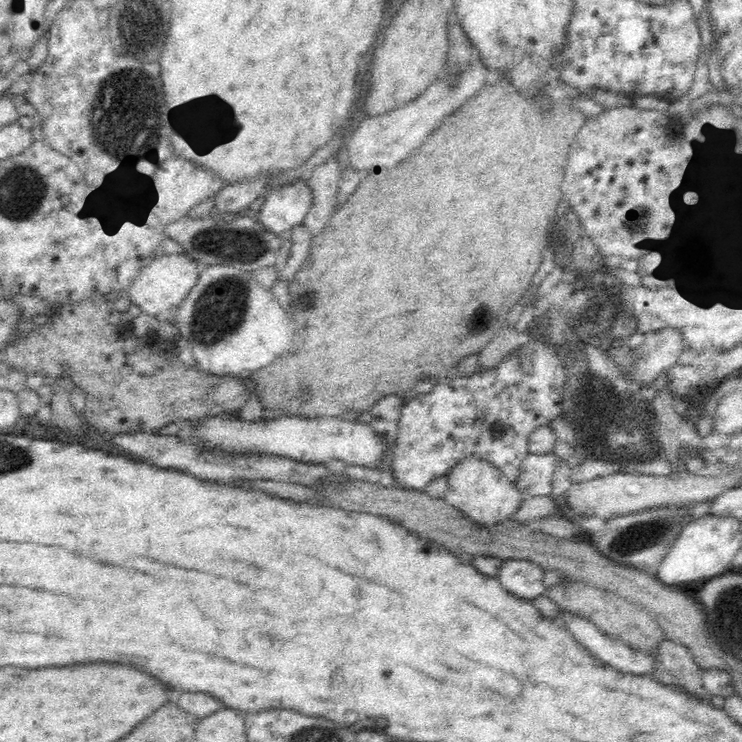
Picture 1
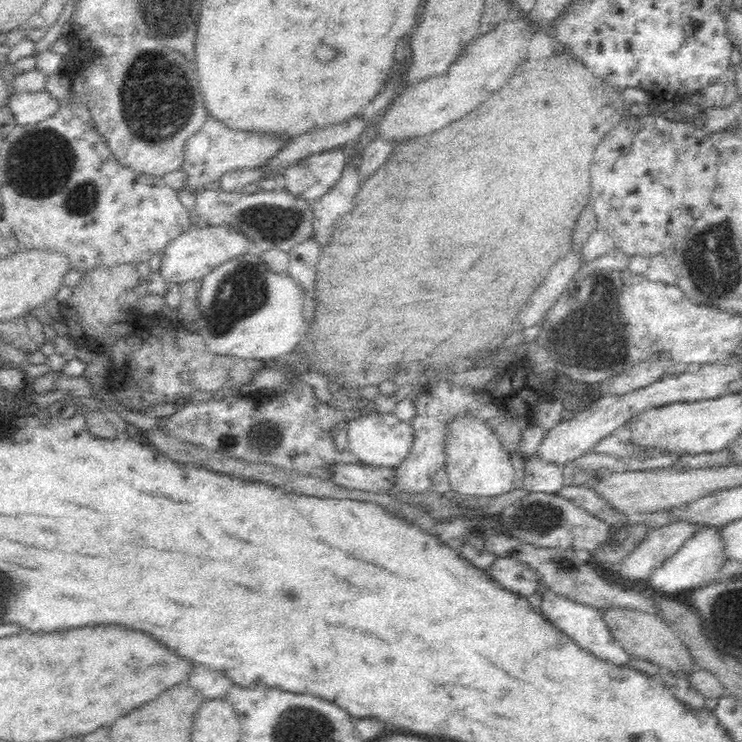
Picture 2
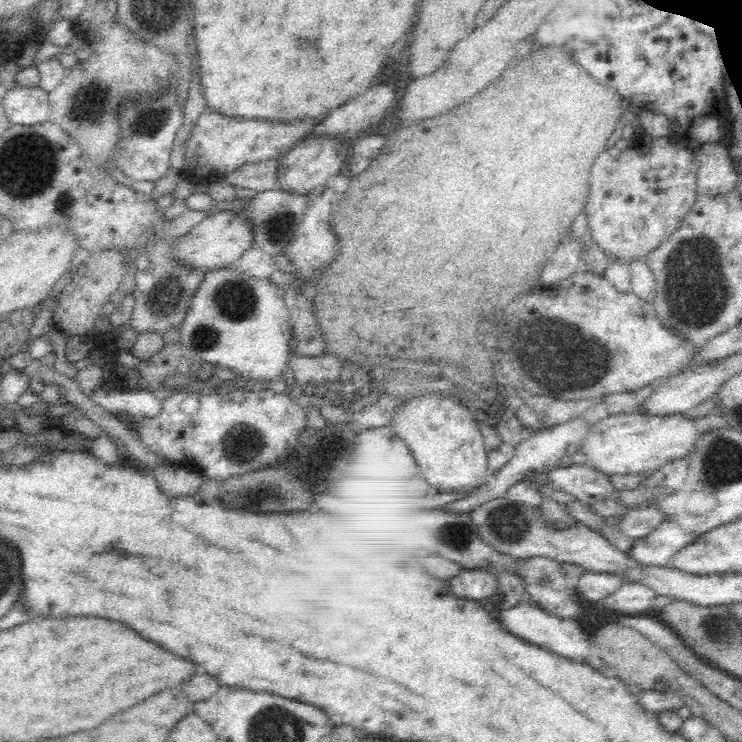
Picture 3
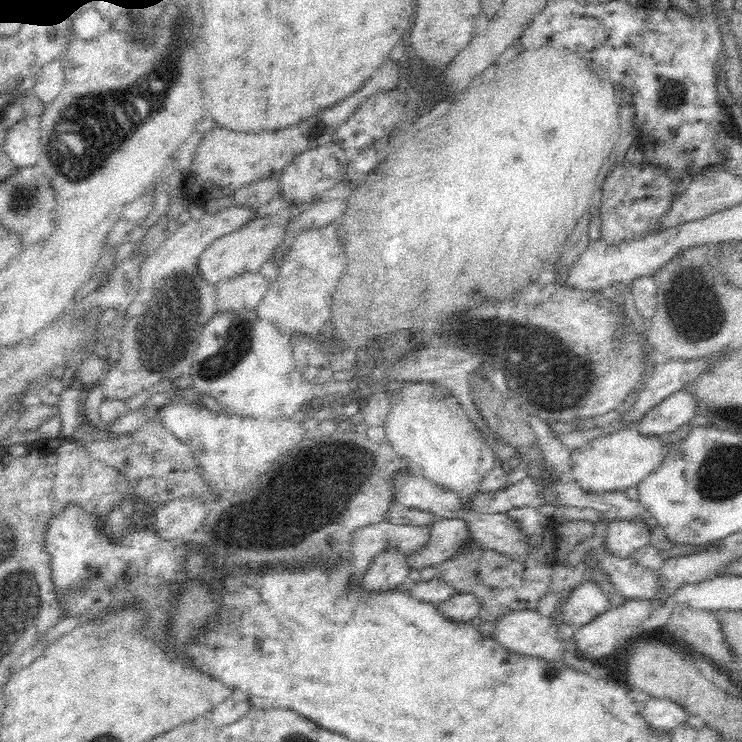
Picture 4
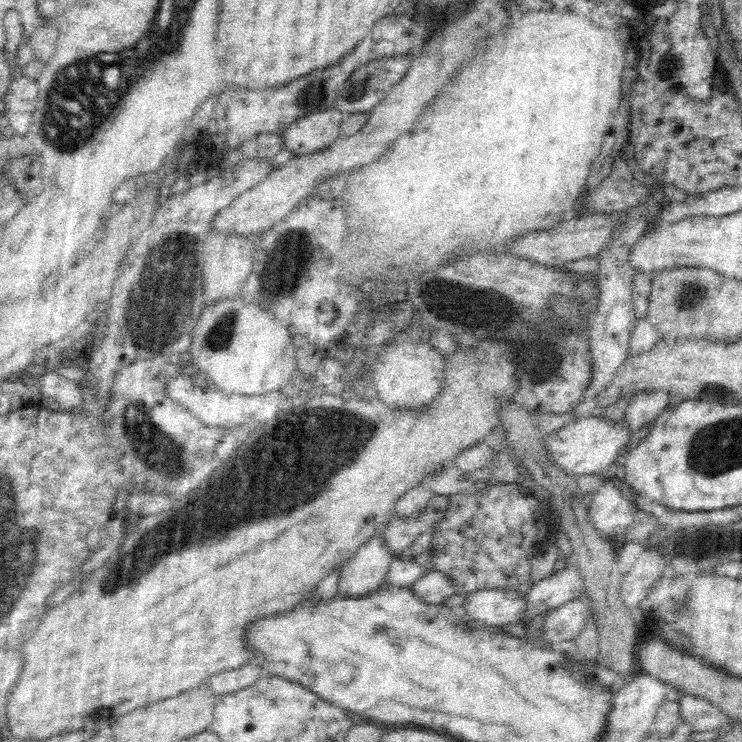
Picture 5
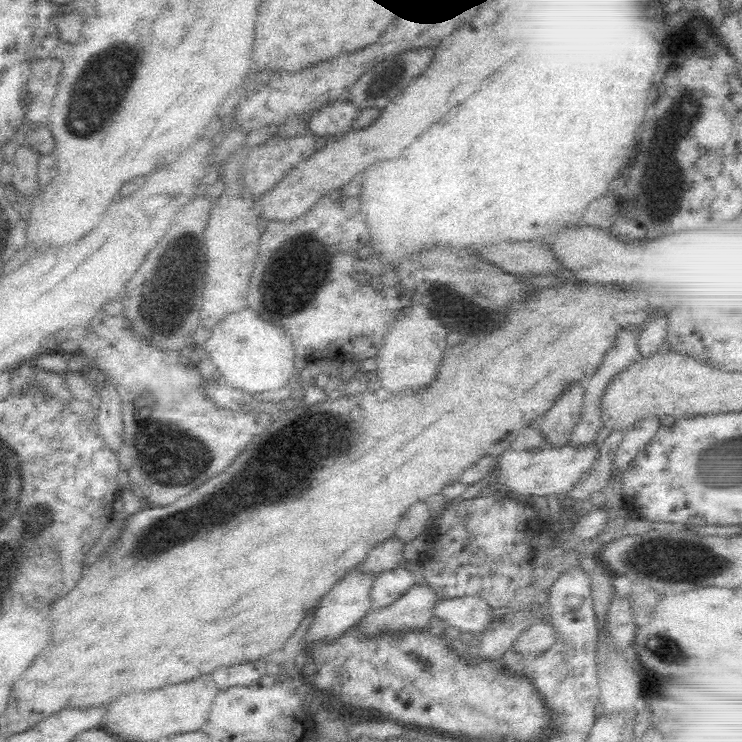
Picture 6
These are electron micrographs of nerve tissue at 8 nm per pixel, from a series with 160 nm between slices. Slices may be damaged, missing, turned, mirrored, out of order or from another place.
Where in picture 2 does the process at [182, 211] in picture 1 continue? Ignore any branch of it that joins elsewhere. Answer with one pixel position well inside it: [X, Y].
[218, 148]

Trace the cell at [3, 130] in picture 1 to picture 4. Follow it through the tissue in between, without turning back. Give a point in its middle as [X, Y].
[23, 146]

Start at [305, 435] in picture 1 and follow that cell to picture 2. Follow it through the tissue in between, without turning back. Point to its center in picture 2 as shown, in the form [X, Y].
[377, 439]

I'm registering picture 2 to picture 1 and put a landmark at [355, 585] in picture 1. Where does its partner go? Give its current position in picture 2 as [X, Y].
[357, 572]

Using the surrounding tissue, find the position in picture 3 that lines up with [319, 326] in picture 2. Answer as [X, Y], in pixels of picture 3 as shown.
[301, 333]

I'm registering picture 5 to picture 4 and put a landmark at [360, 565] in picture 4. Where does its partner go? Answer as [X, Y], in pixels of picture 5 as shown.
[351, 539]

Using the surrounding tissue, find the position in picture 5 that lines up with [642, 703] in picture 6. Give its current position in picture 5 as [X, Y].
[650, 688]

